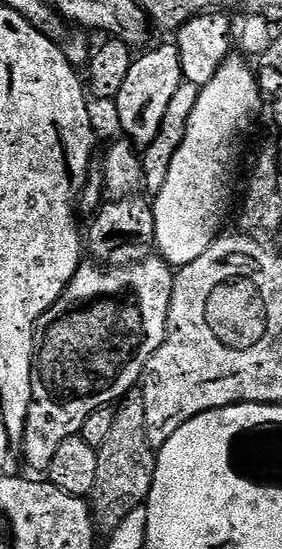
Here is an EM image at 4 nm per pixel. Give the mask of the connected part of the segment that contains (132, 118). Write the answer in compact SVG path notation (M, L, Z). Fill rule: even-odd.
M176 45L156 46L134 57L131 69L127 72L127 81L123 84L123 88L119 88L115 99L117 122L125 133L122 135L138 148L149 146L151 140L159 136L163 115L167 113L167 107L171 104L171 99L175 97L175 91L185 81L183 64L179 62Z

